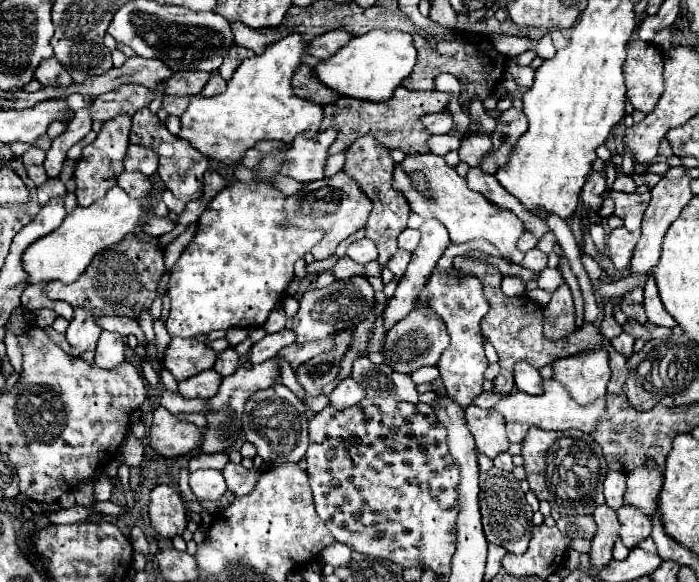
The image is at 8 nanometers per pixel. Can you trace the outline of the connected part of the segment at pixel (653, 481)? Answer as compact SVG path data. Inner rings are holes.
M649 460L645 468L637 468L631 474L627 474L625 504L633 504L651 516L657 510L661 486L663 486L663 470L659 470L657 464Z

